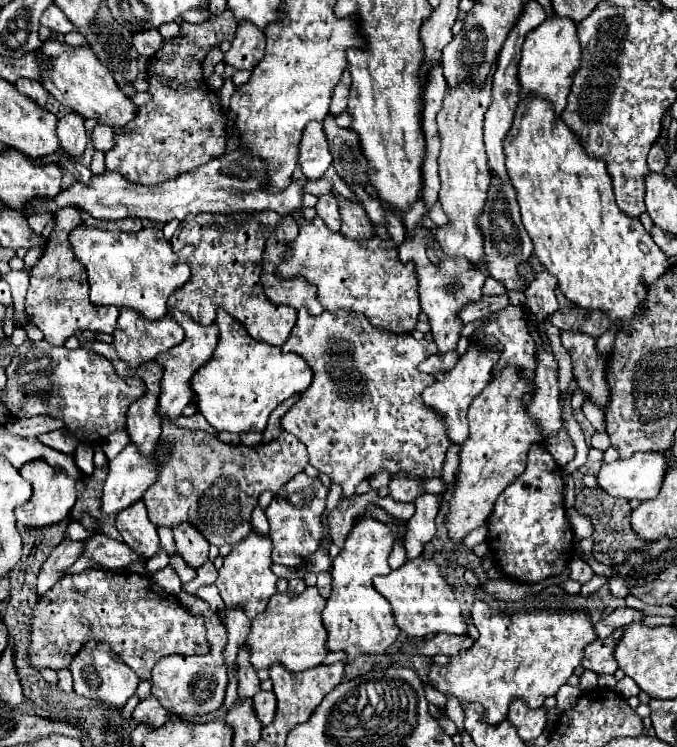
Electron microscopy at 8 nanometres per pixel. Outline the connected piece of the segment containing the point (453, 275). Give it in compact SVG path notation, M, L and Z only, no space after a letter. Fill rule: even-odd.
M418 198L418 202L410 208L410 212L402 218L404 226L408 232L414 232L412 238L404 240L404 244L400 246L400 260L406 264L406 262L414 262L416 266L416 272L420 276L420 304L422 304L422 312L428 316L428 324L432 328L432 336L434 336L434 342L438 346L438 354L444 354L444 352L450 352L450 350L456 350L456 344L460 340L460 328L462 328L462 322L458 320L458 310L474 300L478 300L482 296L482 286L484 286L484 280L486 280L486 274L474 266L468 264L466 258L450 258L450 256L440 256L440 266L436 266L434 262L430 262L430 258L426 256L426 248L432 246L432 234L424 228L420 228L420 220L424 218L426 214L426 208L422 204L422 200ZM452 284L462 284L462 288L458 288L456 292L448 294L446 288L452 286Z

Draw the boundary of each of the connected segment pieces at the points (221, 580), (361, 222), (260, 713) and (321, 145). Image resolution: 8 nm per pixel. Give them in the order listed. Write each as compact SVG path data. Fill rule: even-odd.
M250 532L244 542L232 548L232 552L224 560L224 566L218 570L218 580L216 580L216 586L220 590L226 608L240 608L250 620L254 620L260 612L264 612L270 596L276 594L276 576L270 570L272 564L270 552L272 552L270 538L258 536L254 532Z
M334 194L338 204L340 204L340 234L350 238L350 240L362 240L362 238L372 238L374 236L374 224L370 222L366 210L358 202L350 202L342 198L340 194Z
M258 692L252 698L252 704L254 704L254 712L256 712L256 718L260 720L260 724L268 726L274 720L274 714L276 714L276 696L274 696L274 692Z
M310 122L304 128L300 154L298 154L298 164L302 168L302 174L308 180L318 180L328 170L330 162L332 162L332 156L328 150L326 136L322 132L322 122Z

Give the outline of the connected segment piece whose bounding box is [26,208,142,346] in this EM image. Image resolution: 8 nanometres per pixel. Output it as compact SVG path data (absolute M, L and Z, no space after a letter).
M62 208L56 212L56 228L48 238L42 258L30 270L30 288L26 294L26 314L30 322L34 322L42 332L44 338L52 346L62 346L66 338L70 338L76 330L90 330L90 332L106 332L112 334L118 318L116 308L96 308L88 300L88 278L84 272L84 264L76 260L72 252L72 244L68 244L68 236L78 226L92 226L100 230L124 230L124 232L138 232L142 228L142 220L92 220L92 216L84 216L80 208Z

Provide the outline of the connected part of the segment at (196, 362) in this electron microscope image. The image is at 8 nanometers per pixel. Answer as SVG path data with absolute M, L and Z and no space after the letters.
M176 312L176 322L184 328L186 332L186 338L182 344L170 348L168 352L162 352L156 362L164 368L164 374L162 374L162 380L160 380L160 398L158 398L158 416L160 418L168 418L168 420L176 420L180 418L182 410L190 404L194 392L190 388L190 378L192 374L212 356L214 348L216 348L216 342L218 342L218 326L216 324L210 324L210 326L200 326L196 324L194 320L190 320L186 314L182 312Z

